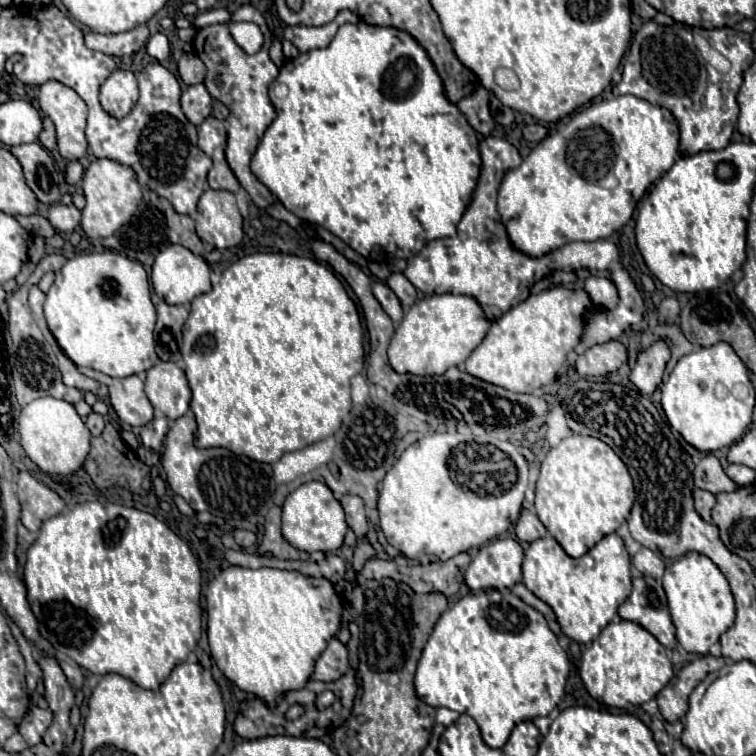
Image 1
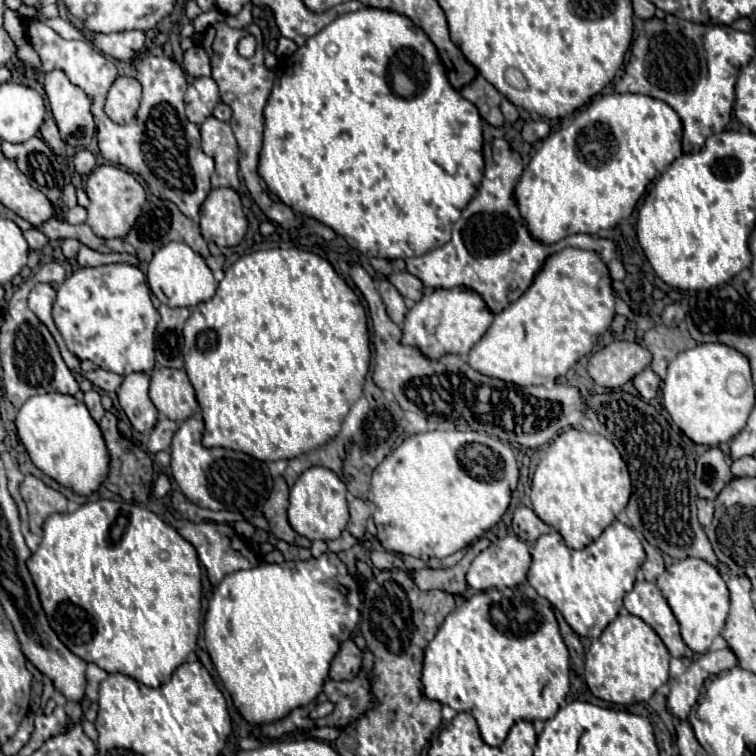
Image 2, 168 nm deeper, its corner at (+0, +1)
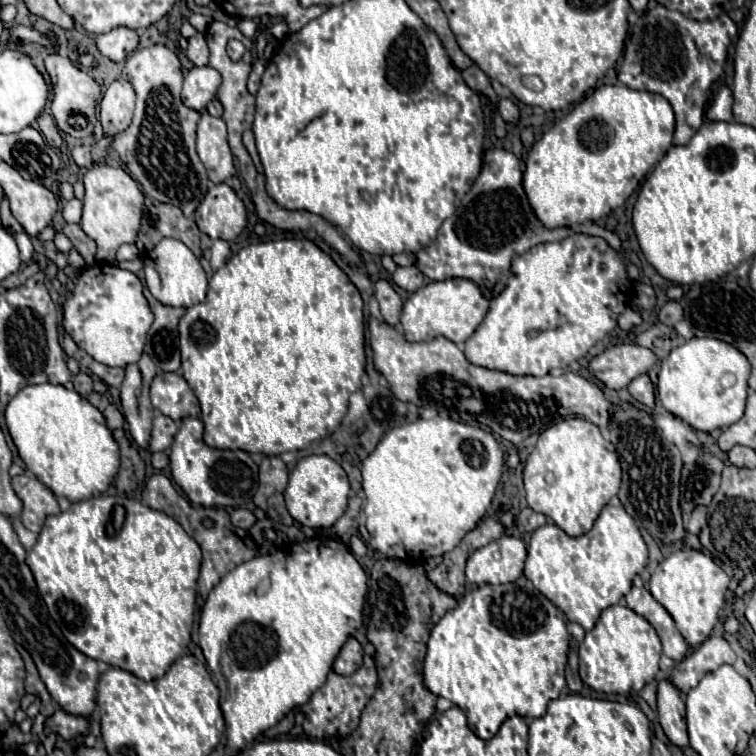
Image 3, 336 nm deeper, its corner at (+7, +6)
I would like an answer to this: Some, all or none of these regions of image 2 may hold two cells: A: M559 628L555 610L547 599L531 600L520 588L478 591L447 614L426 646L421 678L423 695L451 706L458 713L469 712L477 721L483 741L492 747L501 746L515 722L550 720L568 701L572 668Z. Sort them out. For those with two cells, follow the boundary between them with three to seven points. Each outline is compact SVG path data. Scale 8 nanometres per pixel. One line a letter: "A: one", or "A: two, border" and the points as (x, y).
A: one

